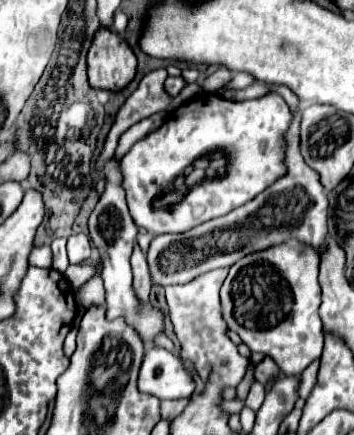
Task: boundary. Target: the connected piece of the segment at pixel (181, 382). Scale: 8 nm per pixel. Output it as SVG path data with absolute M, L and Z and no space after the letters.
M151 347L145 353L139 371L139 391L155 395L157 399L191 397L195 389L193 379L183 369L179 357L163 347Z

